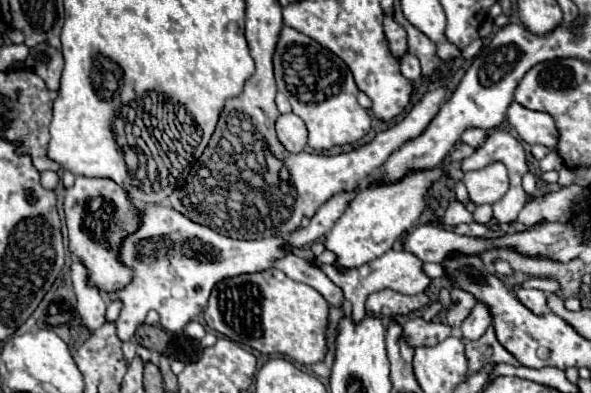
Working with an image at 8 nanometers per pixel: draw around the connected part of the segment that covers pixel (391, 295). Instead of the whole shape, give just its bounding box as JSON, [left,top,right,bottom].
[367,289,429,317]

